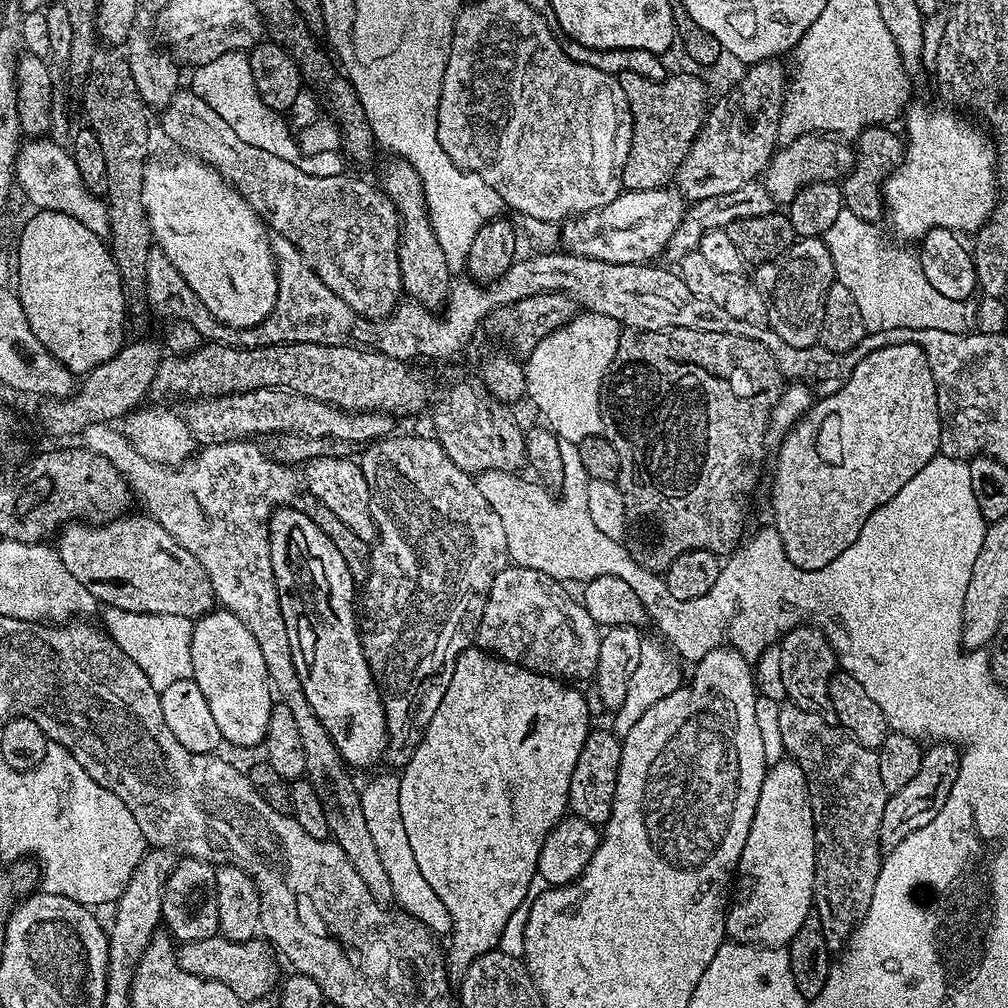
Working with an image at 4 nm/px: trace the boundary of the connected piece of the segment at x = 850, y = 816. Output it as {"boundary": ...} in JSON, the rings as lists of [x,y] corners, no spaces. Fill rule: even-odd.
{"boundary":[[[784,702],[780,706],[778,723],[784,751],[800,767],[808,783],[808,797],[816,823],[816,869],[812,891],[814,911],[820,916],[829,949],[840,950],[863,920],[870,898],[874,898],[874,886],[878,882],[882,863],[878,830],[882,826],[882,810],[886,810],[890,793],[886,786],[882,786],[876,752],[862,746],[843,728],[825,720],[821,713],[802,710],[797,704]]]}

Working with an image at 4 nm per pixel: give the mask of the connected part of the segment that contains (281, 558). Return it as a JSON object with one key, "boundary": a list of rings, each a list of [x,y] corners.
{"boundary":[[[299,507],[273,511],[268,533],[279,606],[303,693],[347,767],[368,768],[383,759],[388,727],[380,690],[361,646],[355,580],[334,542]]]}

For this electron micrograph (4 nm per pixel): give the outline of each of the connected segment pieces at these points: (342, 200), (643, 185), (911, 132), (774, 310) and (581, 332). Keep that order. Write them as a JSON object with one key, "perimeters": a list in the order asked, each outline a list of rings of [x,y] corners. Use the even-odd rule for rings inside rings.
{"perimeters":[[[[177,90],[159,116],[161,130],[180,147],[179,151],[210,165],[233,184],[253,210],[262,213],[272,232],[294,242],[318,278],[350,310],[369,318],[391,314],[402,296],[401,222],[394,202],[373,181],[372,185],[351,174],[314,178],[300,164],[286,162],[286,158],[277,158],[238,138],[238,133],[191,90]]],[[[621,72],[618,79],[622,90],[626,90],[628,105],[632,108],[632,145],[626,166],[622,170],[624,188],[629,192],[637,192],[665,187],[675,177],[678,166],[686,158],[704,123],[706,105],[709,103],[708,88],[698,77],[691,76],[688,72],[680,72],[677,76],[668,74],[661,81],[642,78],[642,74]]],[[[914,104],[907,109],[903,117],[904,128],[909,136],[903,157],[900,163],[895,165],[894,170],[889,171],[882,180],[882,200],[886,205],[886,220],[888,216],[889,222],[896,227],[896,232],[900,236],[919,238],[932,228],[945,228],[957,234],[965,234],[964,232],[974,234],[988,221],[989,214],[995,210],[998,203],[996,145],[991,135],[983,131],[980,133],[975,128],[977,125],[967,115],[956,110],[947,112],[944,108],[936,108],[931,112],[924,104]]],[[[806,236],[778,258],[768,260],[755,269],[754,283],[766,302],[767,327],[795,348],[817,347],[824,317],[824,299],[836,280],[834,262],[828,244],[819,236]]],[[[581,311],[573,316],[570,323],[554,330],[526,357],[524,377],[526,378],[526,396],[538,411],[544,415],[543,423],[551,428],[561,441],[579,445],[581,440],[591,436],[599,436],[604,432],[604,419],[600,413],[604,377],[608,375],[610,362],[614,362],[614,354],[618,350],[618,342],[622,335],[622,326],[614,318],[606,318],[597,312]]]]}

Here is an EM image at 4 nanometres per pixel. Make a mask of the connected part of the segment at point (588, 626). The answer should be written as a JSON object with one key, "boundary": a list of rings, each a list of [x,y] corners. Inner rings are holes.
{"boundary":[[[509,566],[494,578],[494,586],[490,586],[490,594],[486,598],[486,606],[482,610],[482,618],[476,626],[475,643],[481,649],[491,650],[499,659],[509,660],[511,664],[520,664],[526,670],[537,672],[543,676],[554,676],[565,682],[591,681],[596,675],[598,666],[598,650],[602,635],[601,625],[590,618],[583,603],[563,592],[563,587],[549,582],[546,574],[529,568]]]}

